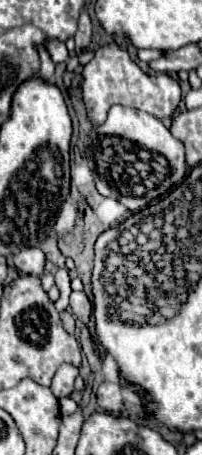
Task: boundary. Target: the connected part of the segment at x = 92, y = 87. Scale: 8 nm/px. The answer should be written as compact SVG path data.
M110 42L100 46L94 58L82 70L82 100L88 112L88 120L92 122L92 126L98 126L102 124L102 120L106 120L106 112L114 104L138 106L140 110L160 120L172 118L174 112L178 110L178 100L182 100L182 96L180 96L178 80L174 80L168 74L150 76L142 72L140 66L124 48L120 48L116 42Z

